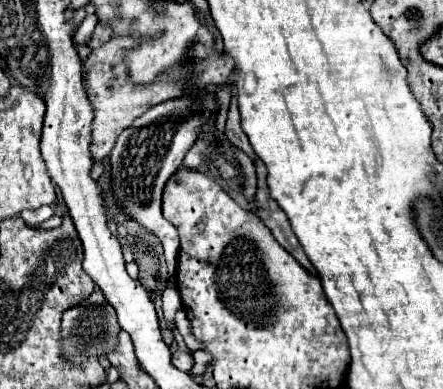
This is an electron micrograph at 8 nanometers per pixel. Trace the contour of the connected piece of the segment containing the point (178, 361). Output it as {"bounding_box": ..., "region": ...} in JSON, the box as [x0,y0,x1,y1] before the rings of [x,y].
{"bounding_box":[171,352,193,372],"region":[[[175,352],[171,362],[183,372],[191,372],[191,368],[193,368],[193,358],[191,358],[189,352]]]}

